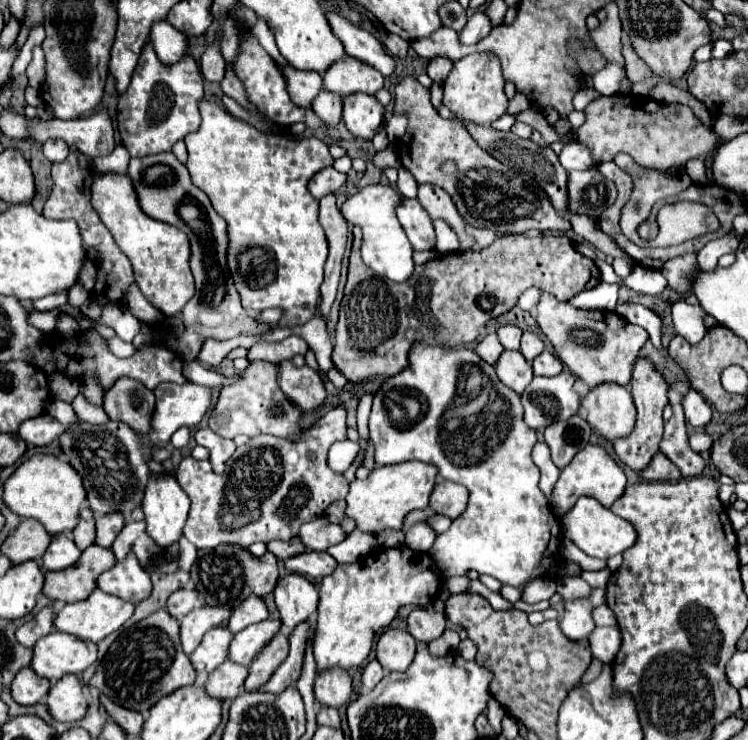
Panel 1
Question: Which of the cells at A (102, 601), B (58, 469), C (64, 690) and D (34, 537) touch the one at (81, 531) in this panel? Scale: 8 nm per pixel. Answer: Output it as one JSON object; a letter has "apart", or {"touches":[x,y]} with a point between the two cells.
{"A":"apart","B":{"touches":[77,514]},"C":"apart","D":"apart"}

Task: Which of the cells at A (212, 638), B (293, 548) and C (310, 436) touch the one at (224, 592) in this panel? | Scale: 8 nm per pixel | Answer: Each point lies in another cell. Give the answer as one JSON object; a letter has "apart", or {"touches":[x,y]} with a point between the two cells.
{"A":"apart","B":{"touches":[273,554]},"C":{"touches":[223,543]}}

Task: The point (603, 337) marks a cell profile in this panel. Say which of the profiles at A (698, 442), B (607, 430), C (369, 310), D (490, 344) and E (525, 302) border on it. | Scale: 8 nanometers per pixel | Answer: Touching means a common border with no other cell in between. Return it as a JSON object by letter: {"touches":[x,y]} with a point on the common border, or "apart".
{"A":"apart","B":{"touches":[609,382]},"C":{"touches":[555,296]},"D":"apart","E":{"touches":[538,301]}}

